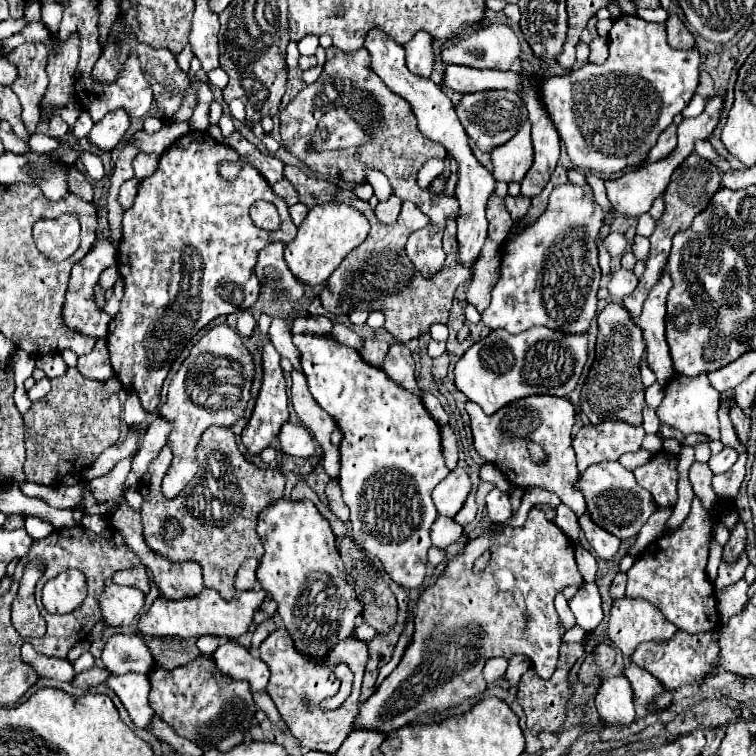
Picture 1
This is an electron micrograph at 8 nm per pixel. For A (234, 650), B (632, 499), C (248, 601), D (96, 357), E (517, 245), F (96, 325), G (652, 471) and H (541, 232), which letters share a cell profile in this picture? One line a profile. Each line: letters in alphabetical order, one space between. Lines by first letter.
A
B
C
D
E H
F
G

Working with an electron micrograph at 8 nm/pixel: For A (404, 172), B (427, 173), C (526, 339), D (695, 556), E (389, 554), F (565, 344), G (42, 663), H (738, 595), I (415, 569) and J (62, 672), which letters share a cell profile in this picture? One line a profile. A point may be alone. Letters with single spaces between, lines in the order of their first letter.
A
B
C F
D
E I
G J
H

